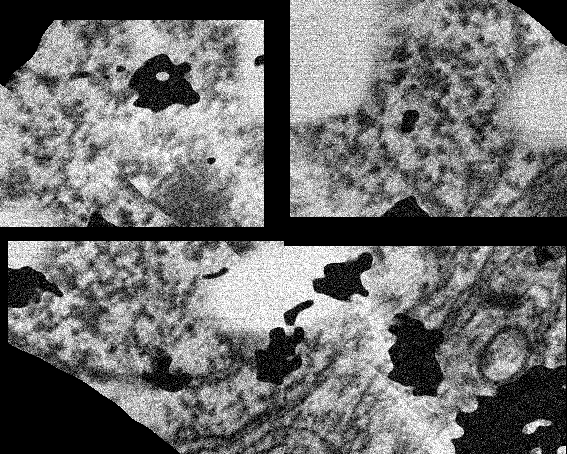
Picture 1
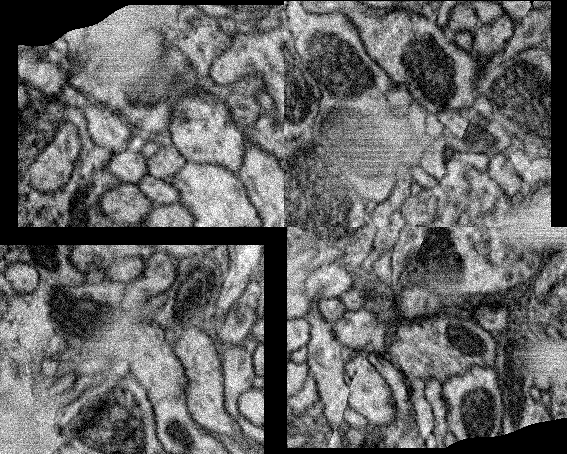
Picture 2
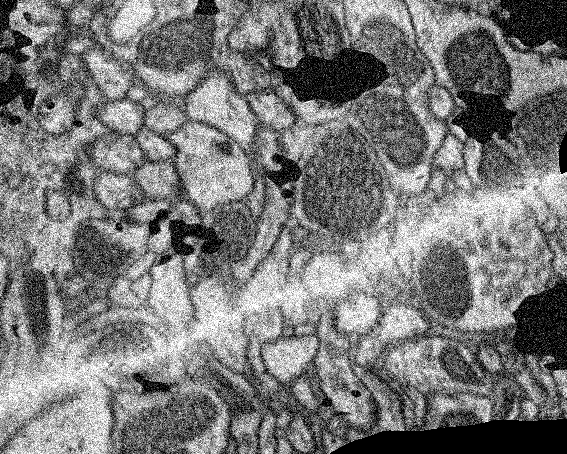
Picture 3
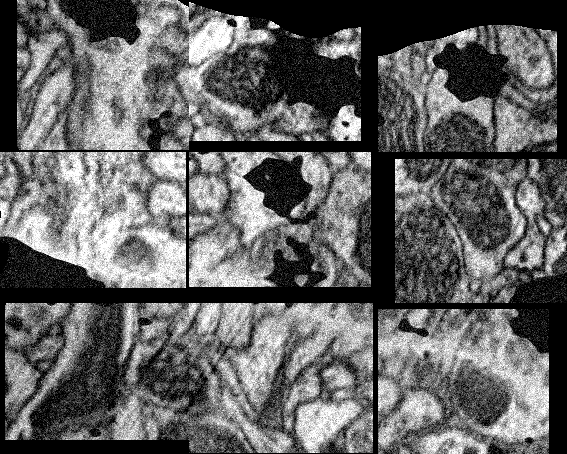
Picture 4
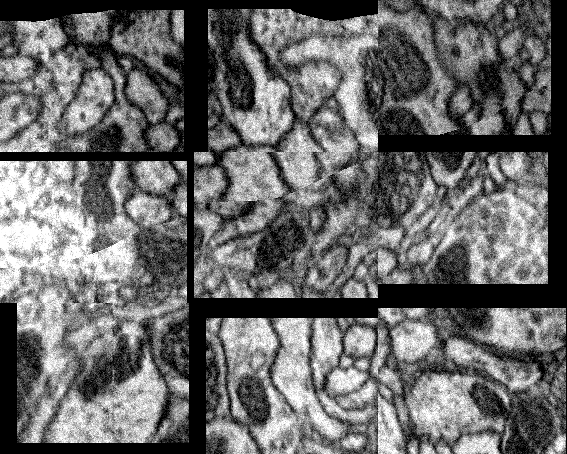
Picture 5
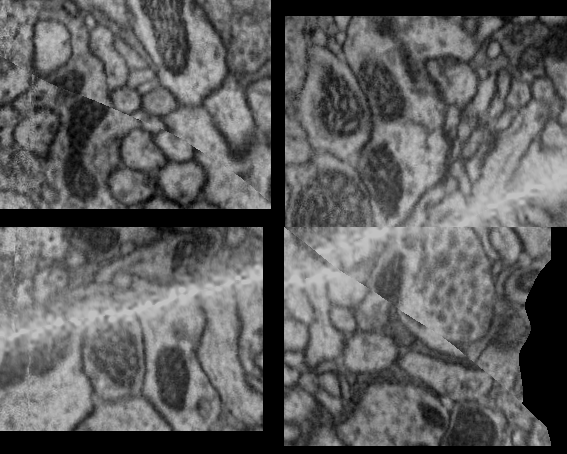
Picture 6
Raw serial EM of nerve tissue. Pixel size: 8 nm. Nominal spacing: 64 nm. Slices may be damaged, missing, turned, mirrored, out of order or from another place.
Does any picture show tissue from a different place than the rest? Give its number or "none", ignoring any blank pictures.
1

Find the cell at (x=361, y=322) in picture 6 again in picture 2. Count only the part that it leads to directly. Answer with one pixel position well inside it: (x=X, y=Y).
(x=354, y=300)

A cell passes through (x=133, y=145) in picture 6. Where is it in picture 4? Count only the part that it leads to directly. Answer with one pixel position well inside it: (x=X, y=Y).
(x=166, y=161)

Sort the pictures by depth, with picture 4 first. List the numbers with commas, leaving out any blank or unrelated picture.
4, 3, 2, 5, 6

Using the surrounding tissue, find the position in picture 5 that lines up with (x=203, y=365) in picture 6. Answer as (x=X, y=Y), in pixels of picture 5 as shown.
(x=285, y=390)

